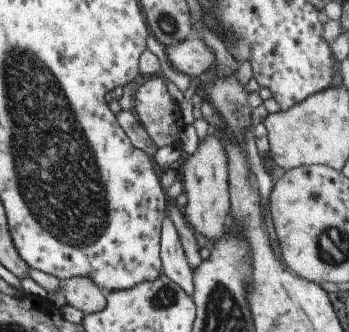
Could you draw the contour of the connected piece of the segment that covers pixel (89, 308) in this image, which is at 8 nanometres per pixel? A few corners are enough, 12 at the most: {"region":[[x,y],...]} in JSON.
{"region":[[91,277],[59,281],[66,303],[93,314],[106,306],[106,292]]}

